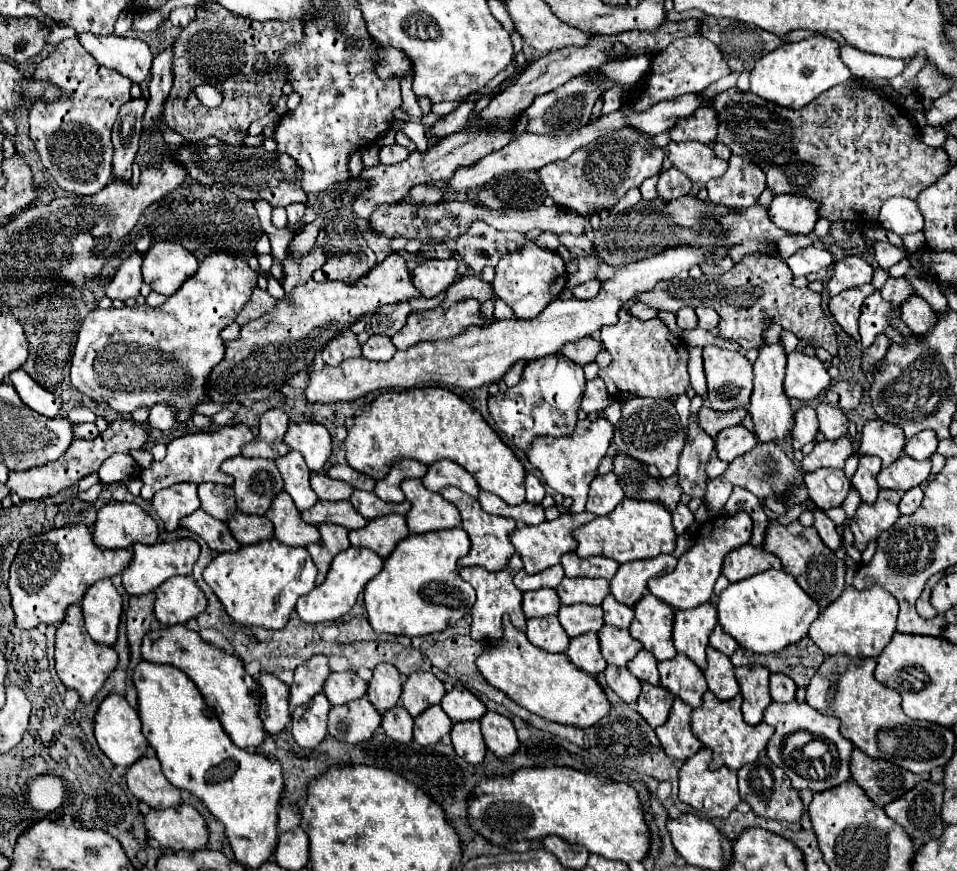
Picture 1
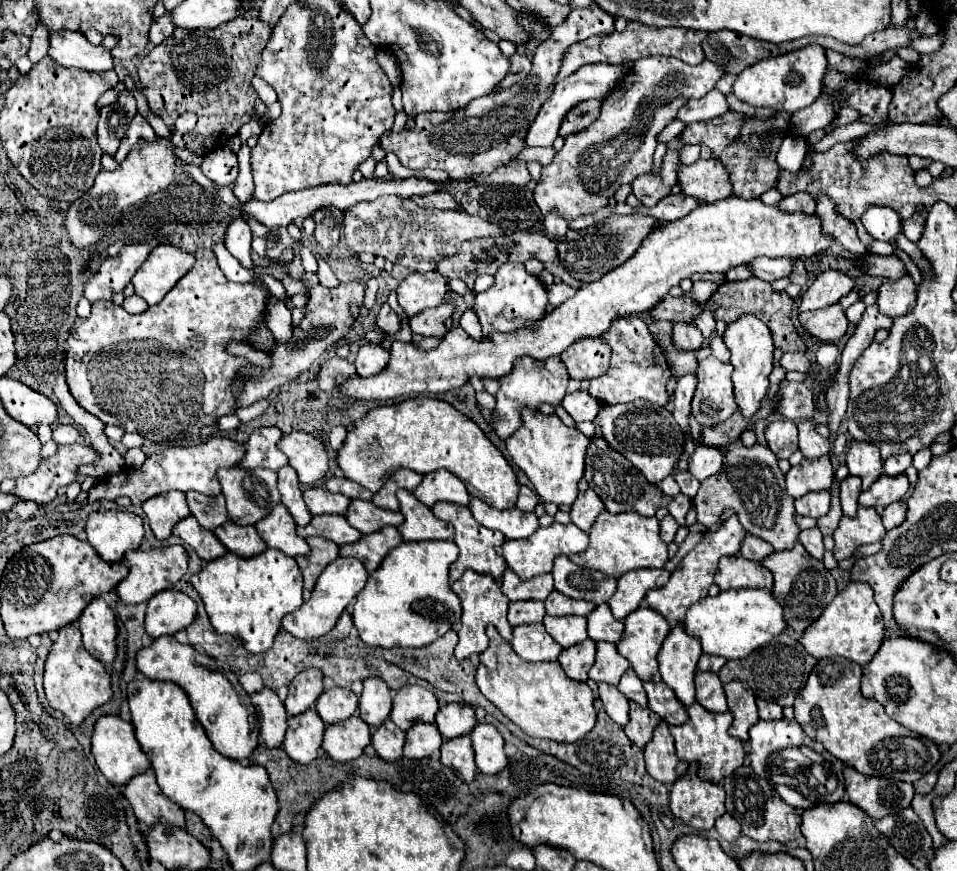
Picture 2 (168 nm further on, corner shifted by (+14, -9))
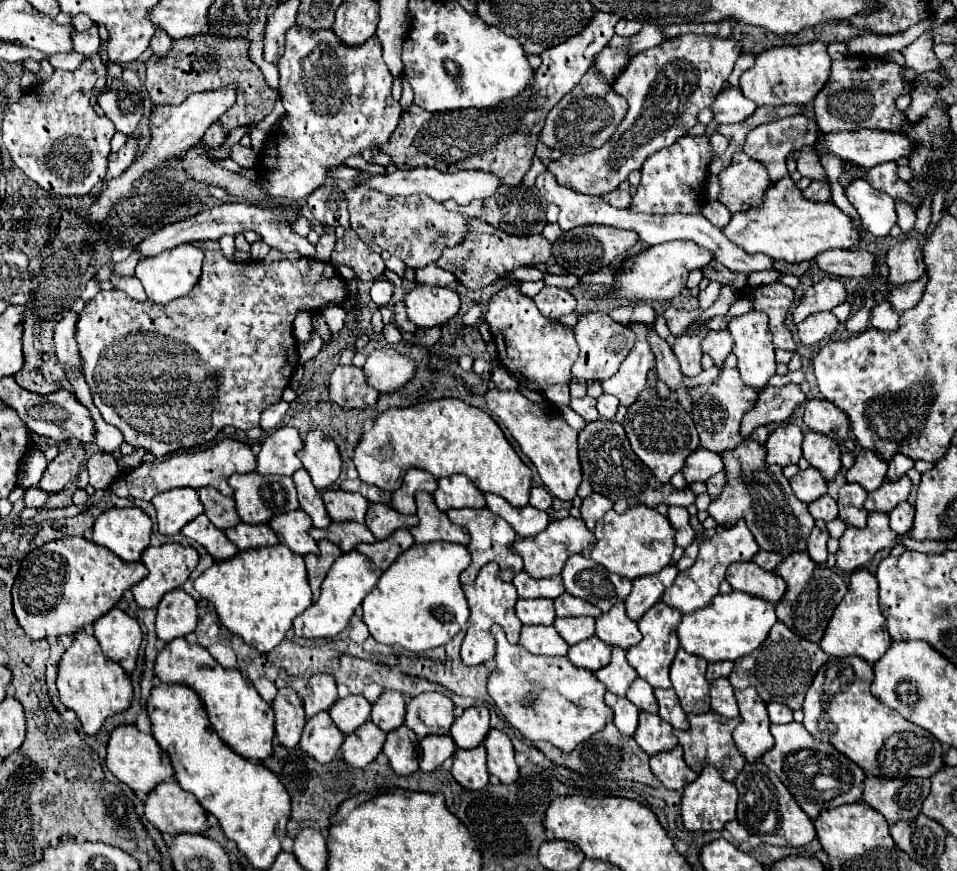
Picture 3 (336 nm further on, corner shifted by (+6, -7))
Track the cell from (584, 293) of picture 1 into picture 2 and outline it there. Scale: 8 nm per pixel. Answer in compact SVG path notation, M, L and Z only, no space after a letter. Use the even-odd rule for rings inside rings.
M552 284L548 286L548 302L552 306L558 306L558 304L564 304L566 300L570 300L570 296L574 296L576 288L568 286L568 284Z

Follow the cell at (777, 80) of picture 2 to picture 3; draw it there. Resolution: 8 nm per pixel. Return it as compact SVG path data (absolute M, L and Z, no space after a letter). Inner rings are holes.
M808 42L802 46L774 46L774 50L764 50L756 56L756 62L750 70L740 76L740 90L746 98L756 102L758 106L782 106L782 104L812 104L814 96L826 86L830 78L830 56L826 52L824 42Z

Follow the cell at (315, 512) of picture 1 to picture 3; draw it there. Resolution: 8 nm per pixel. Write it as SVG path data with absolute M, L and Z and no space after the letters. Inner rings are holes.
M332 522L326 530L318 530L318 528L312 528L308 532L316 542L318 540L330 540L334 542L336 546L340 546L342 552L350 552L354 550L358 544L362 542L376 542L374 534L364 526L364 524L358 524L358 522Z

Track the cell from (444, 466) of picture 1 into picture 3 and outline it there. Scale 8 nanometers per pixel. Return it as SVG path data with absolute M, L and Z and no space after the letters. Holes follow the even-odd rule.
M452 474L438 480L438 490L432 494L442 512L450 508L484 508L484 494L462 474Z

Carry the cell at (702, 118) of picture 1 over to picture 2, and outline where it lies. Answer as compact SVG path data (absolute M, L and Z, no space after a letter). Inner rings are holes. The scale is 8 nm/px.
M726 112L726 116L718 116L714 120L694 122L684 128L684 132L678 136L682 144L704 144L710 146L714 156L734 142L742 128L742 116L738 112Z

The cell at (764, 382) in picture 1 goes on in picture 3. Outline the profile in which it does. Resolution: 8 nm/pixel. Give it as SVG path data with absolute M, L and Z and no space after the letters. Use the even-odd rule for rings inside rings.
M752 310L742 316L732 316L728 322L728 330L734 338L734 354L738 358L738 370L744 384L754 388L764 388L768 380L776 374L776 362L774 362L774 346L772 346L772 332L768 328L768 316L764 312Z

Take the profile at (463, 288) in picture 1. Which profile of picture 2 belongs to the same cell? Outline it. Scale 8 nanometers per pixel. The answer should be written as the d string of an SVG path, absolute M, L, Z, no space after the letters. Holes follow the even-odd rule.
M444 302L436 308L426 308L410 318L410 328L414 334L420 336L442 336L446 334L444 320L448 320L456 312L456 306L452 302Z

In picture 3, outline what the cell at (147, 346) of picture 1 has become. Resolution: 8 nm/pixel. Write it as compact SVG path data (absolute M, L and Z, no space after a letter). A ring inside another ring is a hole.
M206 252L204 258L204 272L198 280L198 284L192 288L192 292L184 298L178 298L174 302L168 304L154 304L150 300L146 302L138 302L134 298L130 298L126 292L122 290L108 290L108 292L98 292L92 300L86 302L86 308L80 312L80 320L76 324L76 342L78 342L78 352L80 352L80 360L84 366L84 376L86 382L92 388L92 400L96 404L96 408L100 410L102 418L116 426L122 434L124 434L124 442L128 442L134 448L146 448L150 454L162 458L166 454L174 454L178 450L190 450L196 446L202 446L210 440L216 438L216 434L226 428L226 426L234 426L240 430L250 430L254 426L260 424L260 414L282 400L282 392L286 390L286 386L290 384L290 378L298 366L298 354L296 354L296 338L292 334L294 330L294 318L300 312L308 312L308 314L320 314L324 308L328 306L340 306L346 298L348 298L348 284L340 278L340 274L336 272L336 268L332 264L314 260L314 258L300 258L296 262L290 260L280 260L280 262L262 262L262 260L250 260L250 262L232 262L226 260L222 256L222 252ZM108 396L118 396L116 400L120 402L118 406L110 406L106 404Z

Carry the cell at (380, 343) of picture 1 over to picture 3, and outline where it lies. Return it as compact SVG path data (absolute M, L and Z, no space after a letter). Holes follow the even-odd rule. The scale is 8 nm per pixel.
M378 348L368 356L362 370L372 388L380 394L394 394L414 378L416 362L392 348Z

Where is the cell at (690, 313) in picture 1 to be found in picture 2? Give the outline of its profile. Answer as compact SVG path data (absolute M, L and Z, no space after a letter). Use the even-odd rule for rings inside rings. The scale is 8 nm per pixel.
M674 322L672 340L678 350L698 350L704 342L700 330L694 324L686 324L686 322Z

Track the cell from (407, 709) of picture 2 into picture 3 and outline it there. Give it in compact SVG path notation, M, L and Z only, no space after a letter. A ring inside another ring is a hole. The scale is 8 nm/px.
M424 692L414 696L406 706L406 726L418 738L432 734L448 734L454 722L454 702L440 692Z

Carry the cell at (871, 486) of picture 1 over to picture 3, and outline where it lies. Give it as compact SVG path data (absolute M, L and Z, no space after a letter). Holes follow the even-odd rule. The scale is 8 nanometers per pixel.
M844 484L840 488L840 498L838 498L838 508L840 508L840 520L846 526L854 528L864 528L868 512L864 510L864 500L868 492L858 486L858 484Z

